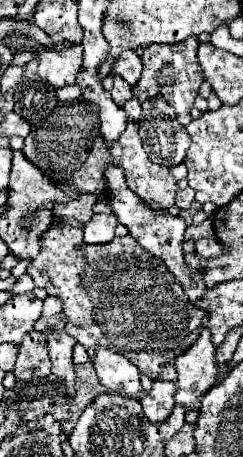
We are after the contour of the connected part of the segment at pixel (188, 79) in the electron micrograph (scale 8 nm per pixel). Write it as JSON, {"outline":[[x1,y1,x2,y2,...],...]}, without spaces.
{"outline":[[190,36,180,43,173,45,151,45,147,49,149,55,141,55,143,59,143,73,137,85,133,85,133,95,139,103,151,97,165,97,169,105,173,105,175,115,179,117,179,123,185,127,191,121,191,107,195,97,199,95,199,85,205,81,203,71,197,63,197,50,199,41,197,36]]}

